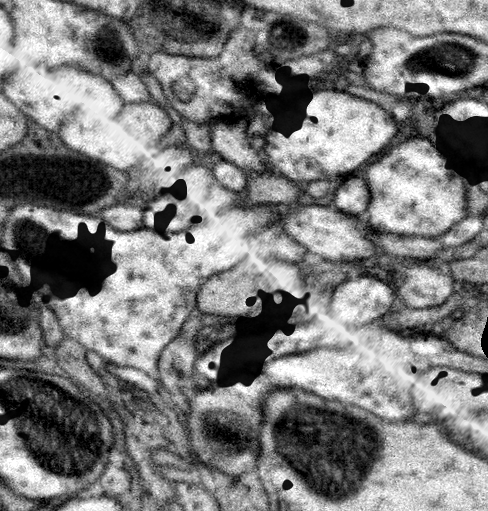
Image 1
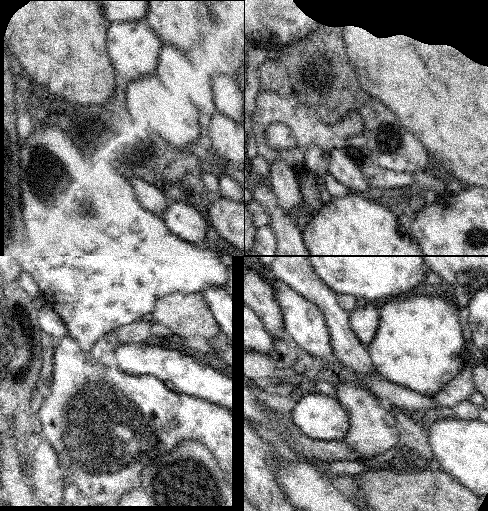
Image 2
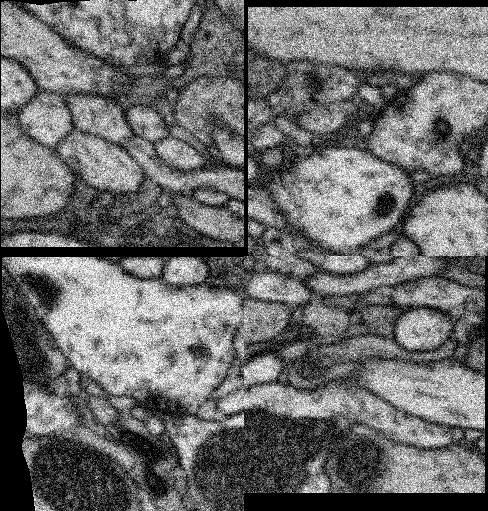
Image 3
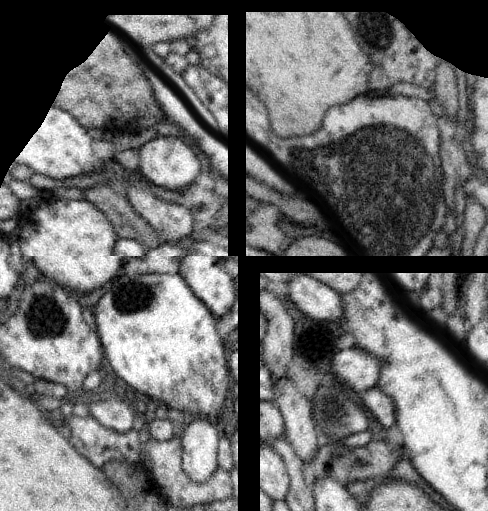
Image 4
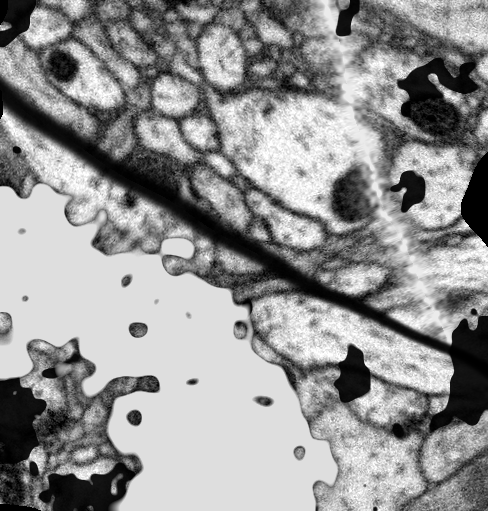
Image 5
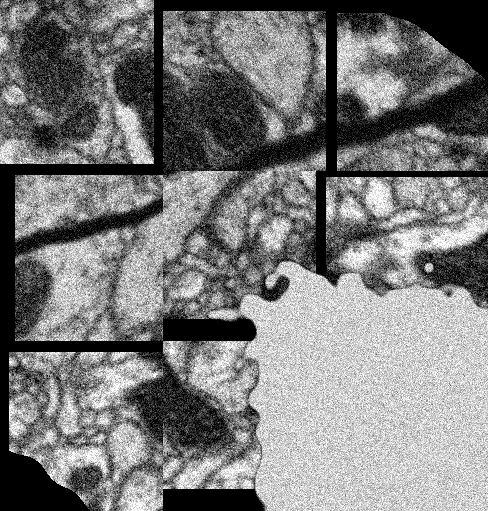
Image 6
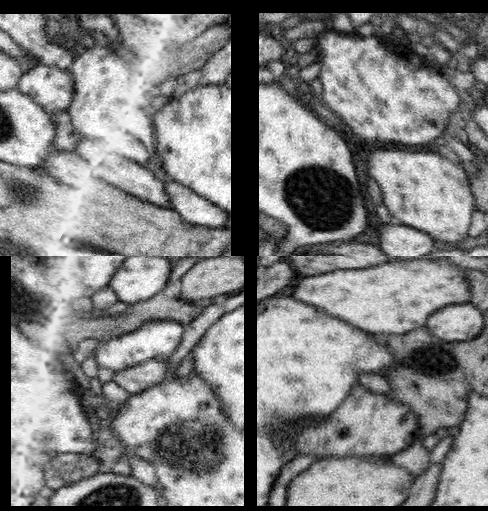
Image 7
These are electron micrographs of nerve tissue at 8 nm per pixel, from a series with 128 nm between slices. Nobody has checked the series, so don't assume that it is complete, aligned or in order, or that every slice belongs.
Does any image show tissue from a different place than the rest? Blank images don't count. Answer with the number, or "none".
6

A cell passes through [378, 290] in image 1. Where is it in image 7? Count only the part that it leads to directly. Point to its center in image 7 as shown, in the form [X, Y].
[457, 322]

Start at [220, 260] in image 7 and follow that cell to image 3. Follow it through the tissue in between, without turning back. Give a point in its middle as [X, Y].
[252, 321]

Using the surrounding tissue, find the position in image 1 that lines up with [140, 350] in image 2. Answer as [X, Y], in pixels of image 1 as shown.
[205, 348]

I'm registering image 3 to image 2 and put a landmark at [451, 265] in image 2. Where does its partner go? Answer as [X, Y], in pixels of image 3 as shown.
[444, 153]

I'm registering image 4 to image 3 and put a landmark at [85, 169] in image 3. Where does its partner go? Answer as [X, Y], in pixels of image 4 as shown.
[355, 510]

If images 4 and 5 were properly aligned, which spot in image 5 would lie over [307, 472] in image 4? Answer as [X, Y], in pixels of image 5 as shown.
[149, 115]

